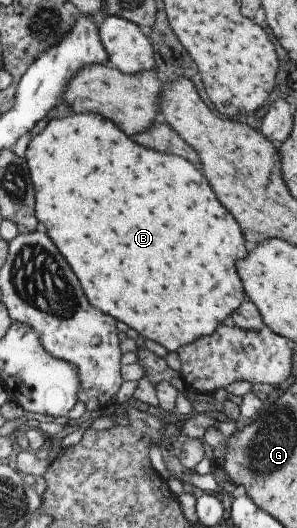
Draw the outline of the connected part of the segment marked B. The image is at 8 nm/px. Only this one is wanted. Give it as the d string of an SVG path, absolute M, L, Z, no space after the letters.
M73 113L71 116L51 119L41 132L30 139L23 157L34 188L35 218L40 227L41 224L45 226L43 230L53 240L53 244L77 277L91 306L113 317L115 321L120 320L127 324L128 328L133 328L137 334L155 341L168 352L176 351L180 346L185 346L196 338L210 335L224 318L241 306L245 294L236 274L235 260L243 258L246 251L243 247L242 232L239 232L240 226L237 226L233 216L217 202L215 194L207 186L201 172L195 170L190 162L180 156L149 150L131 142L123 132L119 132L111 124L109 119L105 120L97 113Z

